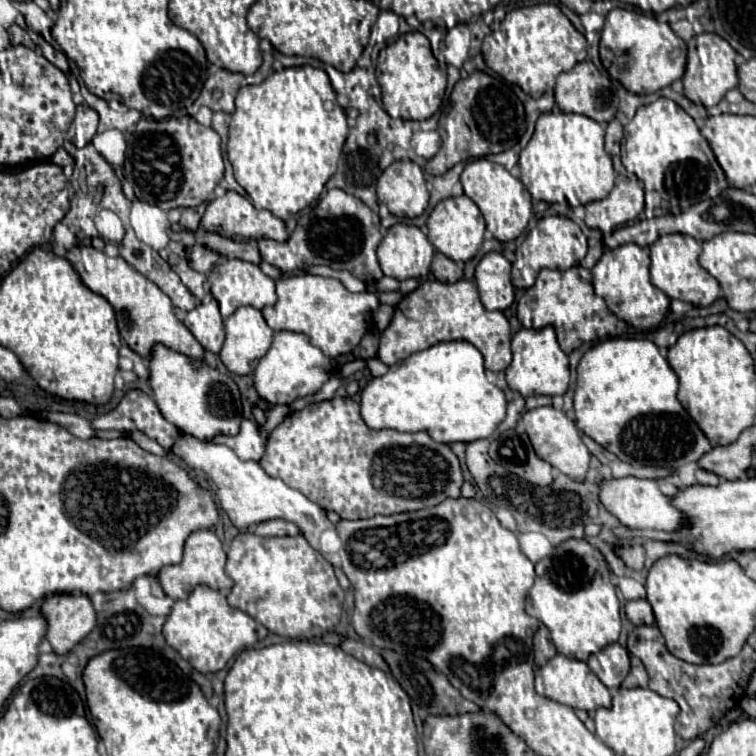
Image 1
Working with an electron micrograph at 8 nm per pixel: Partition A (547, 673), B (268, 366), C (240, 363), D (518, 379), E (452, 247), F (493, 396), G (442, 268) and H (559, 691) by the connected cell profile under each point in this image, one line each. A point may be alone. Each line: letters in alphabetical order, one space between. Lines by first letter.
A H
B
C
D
E
F
G

